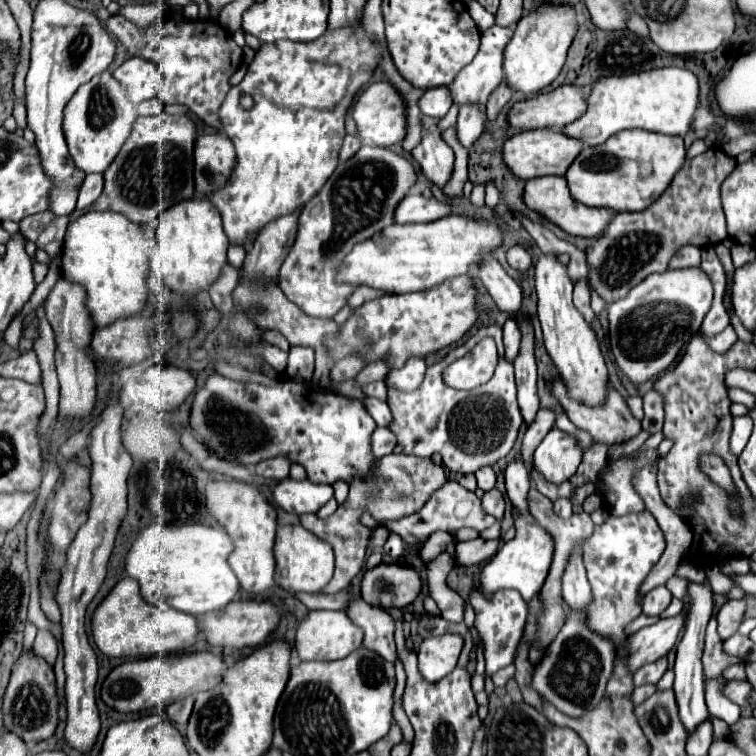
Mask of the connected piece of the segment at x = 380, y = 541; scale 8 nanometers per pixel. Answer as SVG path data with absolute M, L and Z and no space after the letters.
M381 526L381 528L375 528L375 532L373 532L373 538L371 538L369 546L371 546L373 550L379 550L379 548L383 548L383 546L385 546L385 542L387 542L387 536L389 536L389 530L385 530L383 526Z

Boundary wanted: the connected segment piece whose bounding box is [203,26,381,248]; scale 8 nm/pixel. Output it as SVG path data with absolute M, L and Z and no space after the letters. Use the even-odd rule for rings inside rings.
M363 26L327 30L325 36L313 42L271 42L263 44L247 68L241 84L233 86L219 108L219 120L223 132L231 138L237 160L229 176L227 186L209 192L203 198L209 200L223 218L223 228L233 246L247 248L249 240L257 236L273 220L297 212L313 198L321 186L329 180L337 168L337 156L345 136L345 114L361 86L369 82L373 70L379 66L381 46L371 42ZM249 94L255 102L251 110L239 106L239 98Z

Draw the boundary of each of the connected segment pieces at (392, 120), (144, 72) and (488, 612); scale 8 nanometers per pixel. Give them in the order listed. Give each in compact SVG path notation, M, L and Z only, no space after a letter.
M387 80L369 84L357 96L357 100L355 100L353 108L351 108L351 116L353 116L355 124L357 124L359 138L363 142L371 142L373 146L389 148L395 142L401 142L403 136L405 136L405 102Z
M141 58L125 60L113 76L121 82L121 86L125 86L125 94L133 104L153 98L163 84L163 76L157 66Z
M479 590L471 594L471 606L475 610L475 628L485 646L485 662L487 662L487 676L491 678L497 670L513 664L517 644L523 636L525 622L529 616L529 606L515 590L499 590L491 600L485 600Z

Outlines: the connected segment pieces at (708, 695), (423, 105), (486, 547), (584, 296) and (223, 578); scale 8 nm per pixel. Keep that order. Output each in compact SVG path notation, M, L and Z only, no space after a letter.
M723 676L707 678L707 682L705 682L705 701L711 718L721 718L731 726L741 718L741 708L725 696L725 692L723 692L725 686L727 686L727 680Z
M445 86L441 88L431 88L427 90L421 100L419 100L419 108L425 116L431 116L431 118L443 118L449 108L451 108L453 100L449 96L449 90Z
M483 538L459 542L459 544L455 546L457 562L461 562L463 566L483 564L483 562L487 562L487 560L497 552L499 544L501 544L499 540L483 540Z
M577 282L577 284L575 284L573 304L575 304L575 308L583 314L583 318L585 318L589 324L593 324L595 312L593 312L591 306L589 306L589 288L587 288L585 284L587 284L587 282Z
M151 524L139 532L125 560L127 576L135 578L147 602L163 600L185 614L201 616L225 608L239 592L237 576L229 566L233 542L225 530L205 524L163 526Z

